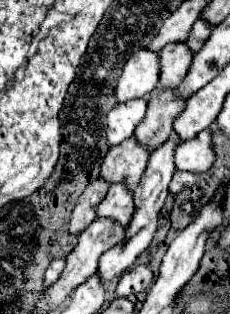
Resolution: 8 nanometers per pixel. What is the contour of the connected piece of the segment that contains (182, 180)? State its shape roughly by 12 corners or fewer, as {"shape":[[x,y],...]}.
{"shape":[[175,171],[169,193],[177,195],[185,187],[193,187],[193,173]]}

